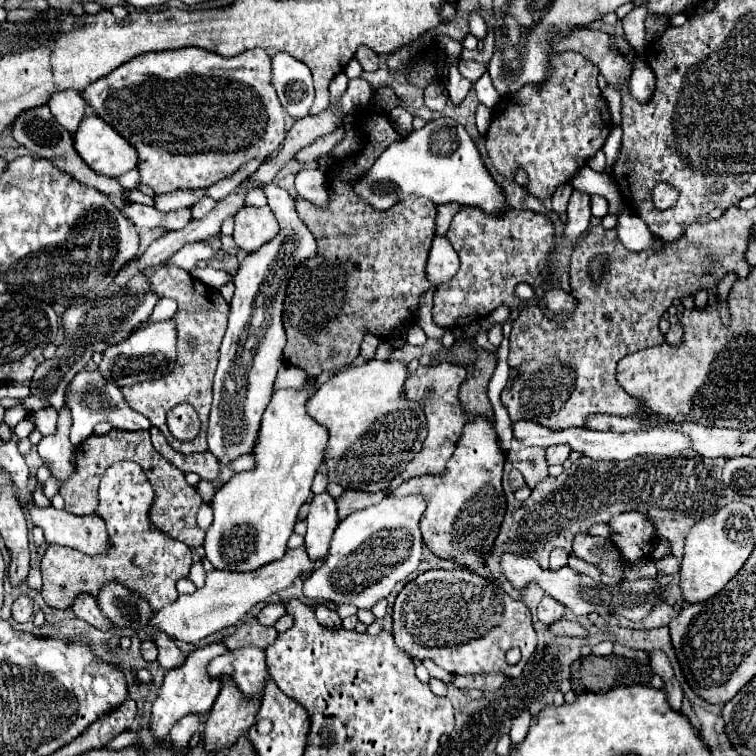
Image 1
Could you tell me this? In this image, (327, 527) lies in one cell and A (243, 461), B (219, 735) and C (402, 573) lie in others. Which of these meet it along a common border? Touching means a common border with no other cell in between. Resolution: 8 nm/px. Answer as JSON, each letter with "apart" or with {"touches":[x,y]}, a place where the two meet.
{"A":"apart","B":"apart","C":{"touches":[332,538]}}

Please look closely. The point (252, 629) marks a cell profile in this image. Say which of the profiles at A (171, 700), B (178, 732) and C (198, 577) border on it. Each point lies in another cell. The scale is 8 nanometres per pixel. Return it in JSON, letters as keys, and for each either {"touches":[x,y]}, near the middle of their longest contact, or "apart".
{"A":{"touches":[225,645]},"B":"apart","C":"apart"}

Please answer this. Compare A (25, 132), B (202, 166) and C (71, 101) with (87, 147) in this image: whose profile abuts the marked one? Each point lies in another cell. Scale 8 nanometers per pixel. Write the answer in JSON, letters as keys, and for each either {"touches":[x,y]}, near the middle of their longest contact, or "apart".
{"A":{"touches":[86,163]},"B":{"touches":[122,137]},"C":{"touches":[79,125]}}

